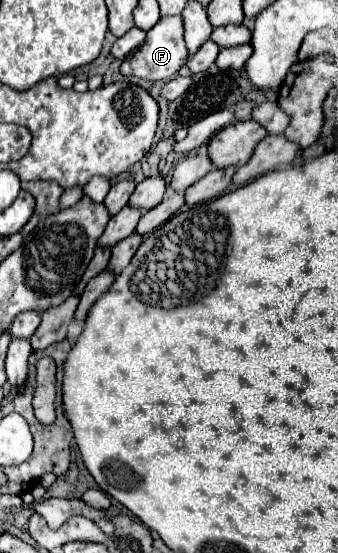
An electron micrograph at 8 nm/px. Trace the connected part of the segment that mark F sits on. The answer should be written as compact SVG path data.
M164 16L158 20L158 24L146 32L144 44L132 52L120 66L122 76L138 76L144 80L170 80L182 64L188 60L188 50L184 44L184 28L182 28L182 16Z

